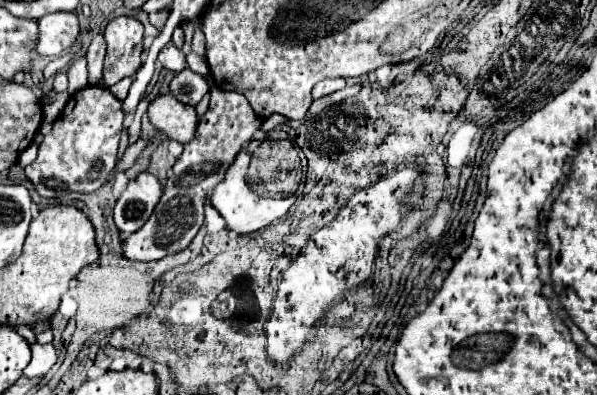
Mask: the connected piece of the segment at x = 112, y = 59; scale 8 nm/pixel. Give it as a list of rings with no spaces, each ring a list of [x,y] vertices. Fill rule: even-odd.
[[[131,16],[113,18],[103,36],[107,42],[107,56],[103,68],[103,80],[107,86],[117,84],[125,76],[131,76],[141,66],[145,28]]]

